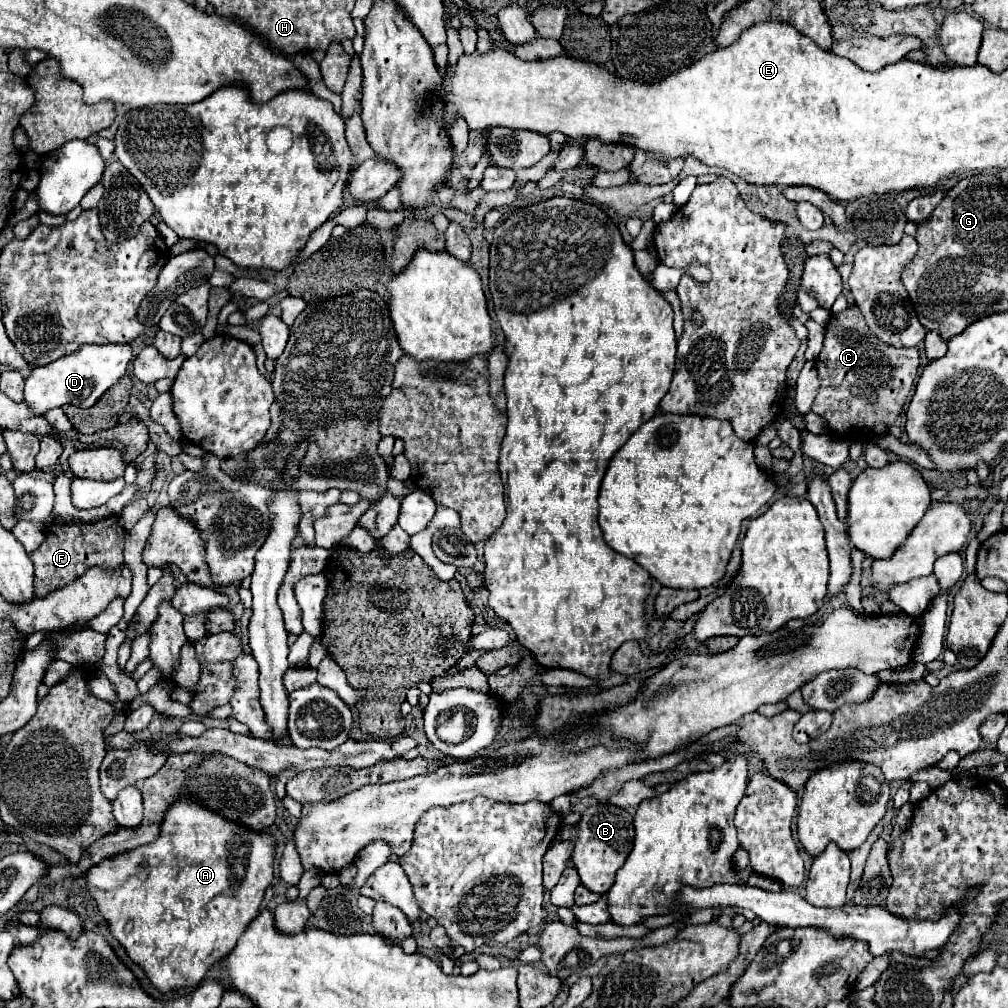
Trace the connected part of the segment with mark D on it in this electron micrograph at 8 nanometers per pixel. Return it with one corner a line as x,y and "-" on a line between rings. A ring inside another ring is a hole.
129,344
81,346
77,354
63,356
43,368
33,368
31,374
25,378
25,402
29,402
35,412
47,412
65,404
91,408
101,398
101,394
125,374
131,360
133,350

